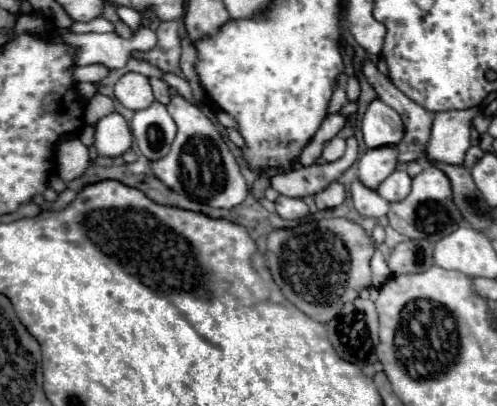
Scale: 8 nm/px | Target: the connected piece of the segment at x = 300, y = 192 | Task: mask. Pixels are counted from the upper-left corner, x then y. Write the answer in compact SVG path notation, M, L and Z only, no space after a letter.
M355 137L347 139L347 151L341 159L323 165L309 165L299 169L289 169L277 173L271 179L271 187L287 197L305 197L323 191L329 183L337 181L345 169L349 169L357 159L357 141Z

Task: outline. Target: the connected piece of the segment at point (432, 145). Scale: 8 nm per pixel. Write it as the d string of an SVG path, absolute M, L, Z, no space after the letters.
M481 107L437 113L427 145L427 157L431 161L463 165L465 153L471 147L471 123L477 115L481 115Z

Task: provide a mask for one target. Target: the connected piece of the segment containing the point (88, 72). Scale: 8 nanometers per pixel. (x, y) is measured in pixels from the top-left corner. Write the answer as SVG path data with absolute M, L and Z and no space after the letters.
M87 65L87 67L73 67L73 79L77 83L81 81L89 81L89 83L97 83L107 75L107 67L103 65Z

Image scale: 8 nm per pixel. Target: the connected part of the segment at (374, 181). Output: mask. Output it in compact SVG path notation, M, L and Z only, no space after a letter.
M383 145L375 149L367 149L367 153L359 159L359 179L363 185L377 189L383 179L387 179L397 167L397 145Z

